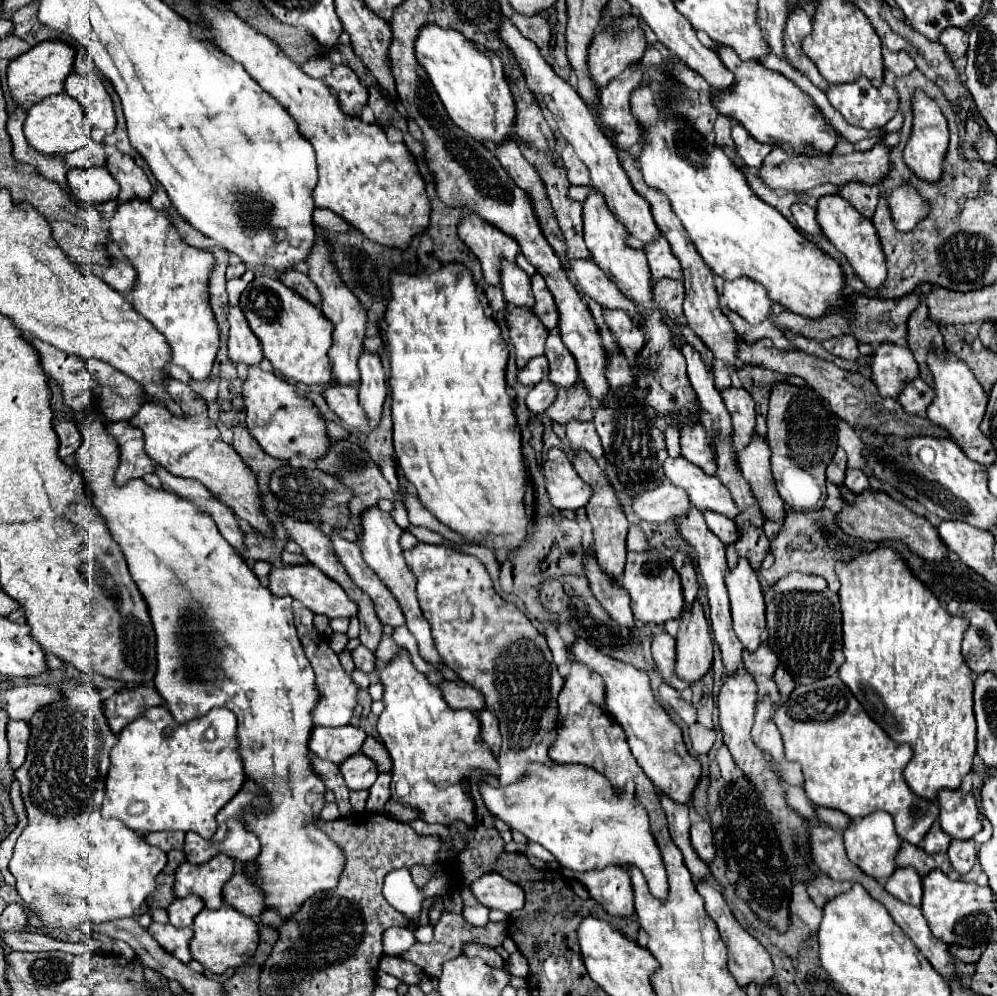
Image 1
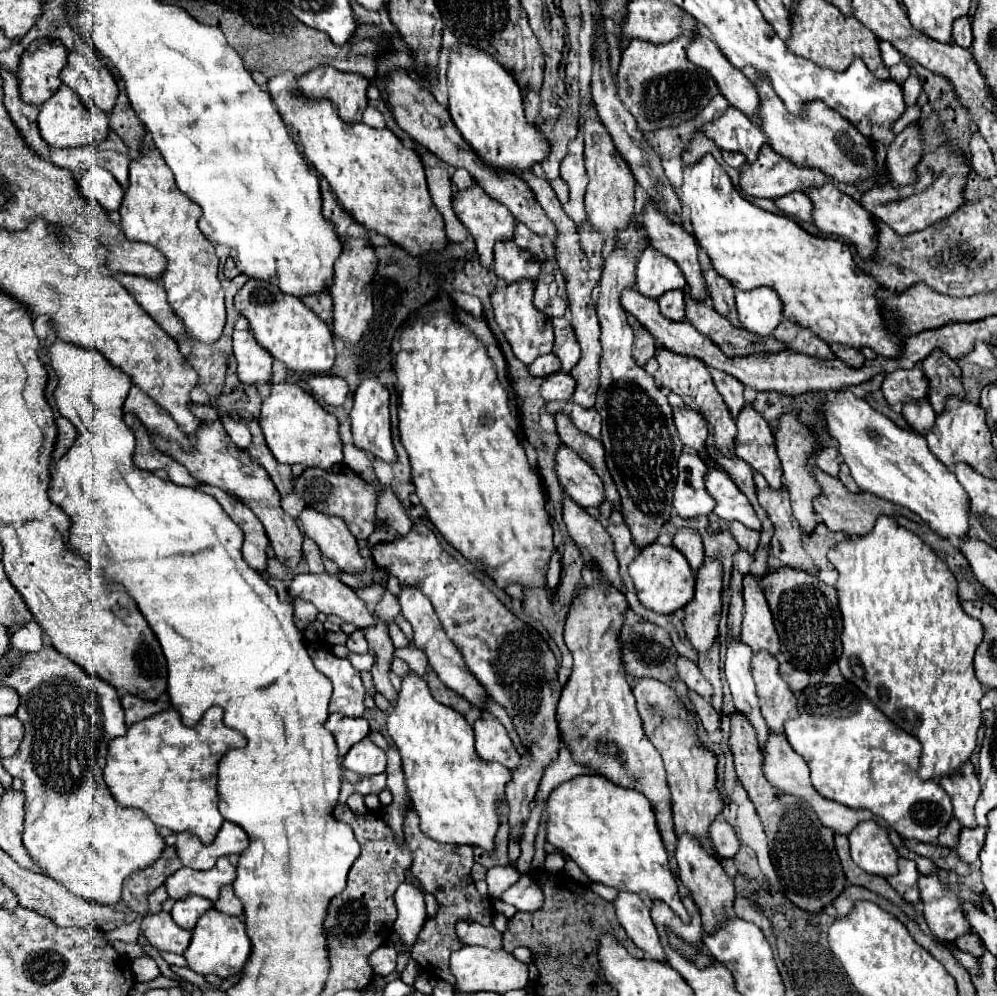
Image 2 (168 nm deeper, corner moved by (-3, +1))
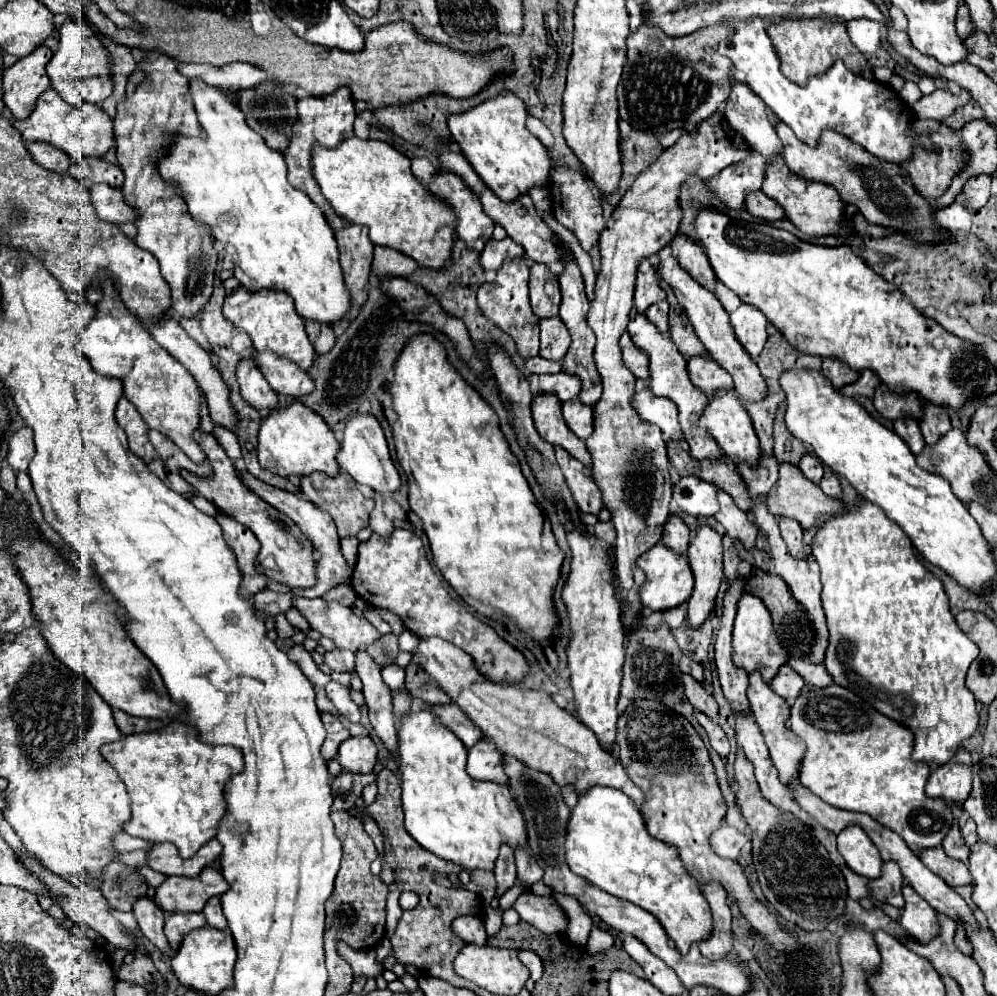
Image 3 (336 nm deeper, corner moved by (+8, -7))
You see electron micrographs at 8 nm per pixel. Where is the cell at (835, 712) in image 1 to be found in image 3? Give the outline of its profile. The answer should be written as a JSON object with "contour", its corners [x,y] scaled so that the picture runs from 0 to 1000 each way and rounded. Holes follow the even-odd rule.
{"contour":[[[840,687],[827,691],[813,691],[809,693],[809,697],[803,697],[793,709],[793,721],[789,723],[789,731],[809,749],[801,769],[801,783],[817,799],[838,811],[872,817],[886,829],[900,835],[916,855],[924,855],[928,851],[938,851],[940,847],[944,847],[956,827],[956,817],[944,801],[932,801],[928,797],[932,769],[914,763],[916,737],[912,733],[908,733],[900,725],[890,723],[890,719],[882,717],[868,703]]]}

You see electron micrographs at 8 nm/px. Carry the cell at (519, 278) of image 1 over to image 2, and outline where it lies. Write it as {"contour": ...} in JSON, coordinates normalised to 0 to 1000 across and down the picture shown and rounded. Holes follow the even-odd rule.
{"contour":[[[499,243],[495,249],[495,273],[510,285],[524,279],[538,281],[542,275],[542,263],[516,243]]]}

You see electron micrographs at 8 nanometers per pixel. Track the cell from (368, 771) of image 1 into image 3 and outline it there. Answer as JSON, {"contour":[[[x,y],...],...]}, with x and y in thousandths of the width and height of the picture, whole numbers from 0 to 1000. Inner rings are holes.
{"contour":[[[352,739],[350,743],[342,745],[338,763],[342,771],[352,777],[370,777],[374,775],[374,769],[378,765],[378,751],[370,739]]]}

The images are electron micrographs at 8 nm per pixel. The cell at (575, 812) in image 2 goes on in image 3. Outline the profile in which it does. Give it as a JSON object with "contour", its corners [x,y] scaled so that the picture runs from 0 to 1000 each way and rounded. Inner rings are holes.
{"contour":[[[595,789],[593,793],[581,799],[577,811],[573,811],[573,821],[569,825],[567,863],[577,878],[587,882],[595,890],[607,894],[613,900],[631,904],[643,910],[645,914],[653,916],[663,926],[669,940],[679,948],[683,958],[689,958],[695,946],[707,944],[713,938],[713,914],[705,898],[701,896],[699,886],[687,876],[687,869],[681,863],[681,857],[677,855],[675,849],[669,849],[667,845],[659,845],[649,837],[641,811],[623,793],[609,789]]]}

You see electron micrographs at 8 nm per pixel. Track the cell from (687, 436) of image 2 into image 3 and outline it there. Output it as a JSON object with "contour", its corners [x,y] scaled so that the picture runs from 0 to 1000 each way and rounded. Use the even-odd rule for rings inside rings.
{"contour":[[[647,390],[637,396],[635,408],[639,410],[639,414],[645,422],[655,424],[663,430],[667,442],[679,442],[685,438],[685,432],[683,432],[683,426],[679,420],[679,412],[673,402],[655,398],[655,394],[651,390]]]}

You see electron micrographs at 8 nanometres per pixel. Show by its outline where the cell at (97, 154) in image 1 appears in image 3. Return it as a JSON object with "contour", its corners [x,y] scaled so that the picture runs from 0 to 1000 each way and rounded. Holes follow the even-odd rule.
{"contour":[[[31,143],[29,153],[35,159],[35,163],[41,165],[43,169],[47,169],[47,171],[63,175],[63,173],[69,173],[69,169],[71,169],[71,159],[67,159],[67,155],[63,155],[61,151],[53,149],[49,145]]]}

